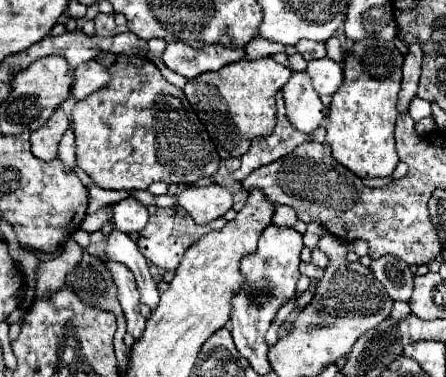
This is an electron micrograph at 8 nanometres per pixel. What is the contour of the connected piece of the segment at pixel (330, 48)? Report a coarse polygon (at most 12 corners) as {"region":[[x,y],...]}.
{"region":[[339,38],[327,40],[327,56],[339,64],[345,62],[345,52]]}

